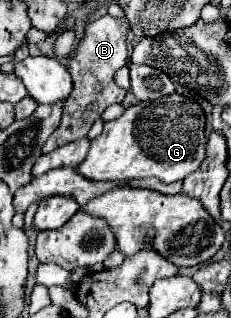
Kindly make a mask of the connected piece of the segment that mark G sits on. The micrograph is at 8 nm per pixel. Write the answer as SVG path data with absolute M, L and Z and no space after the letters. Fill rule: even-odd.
M170 94L170 96L162 96L158 100L152 100L152 102L138 102L130 108L126 108L120 118L106 122L102 134L92 140L86 160L76 170L90 180L126 182L126 180L134 180L134 178L156 176L156 178L164 180L166 184L172 184L172 182L184 180L188 174L200 170L200 164L206 158L206 142L208 142L206 114L204 114L202 106L196 100L186 98L182 94Z

